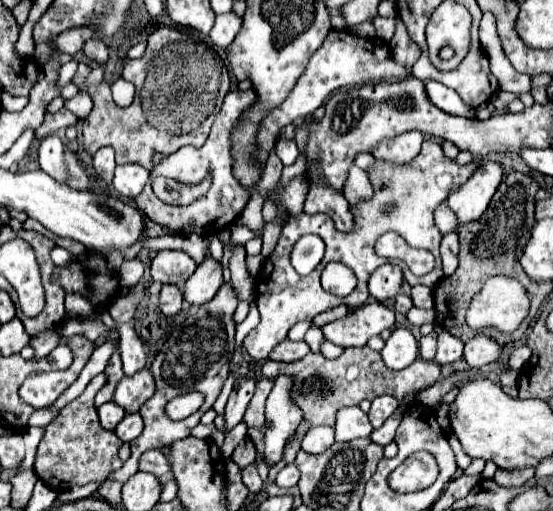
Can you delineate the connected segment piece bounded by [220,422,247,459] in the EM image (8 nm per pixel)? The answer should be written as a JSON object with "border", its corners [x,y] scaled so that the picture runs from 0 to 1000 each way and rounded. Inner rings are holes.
{"border":[[[441,826],[429,830],[420,841],[407,849],[407,861],[398,877],[401,892],[407,898],[418,894],[418,888],[434,865],[443,857],[447,834]]]}

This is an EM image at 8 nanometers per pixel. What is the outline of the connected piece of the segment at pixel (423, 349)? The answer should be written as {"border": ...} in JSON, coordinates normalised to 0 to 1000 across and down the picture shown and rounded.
{"border":[[[779,650],[779,654],[772,654],[772,658],[765,658],[765,661],[758,665],[758,697],[761,697],[765,705],[783,705],[783,701],[787,701],[783,673],[787,673],[787,681],[790,681],[790,654],[787,654],[787,650]]]}

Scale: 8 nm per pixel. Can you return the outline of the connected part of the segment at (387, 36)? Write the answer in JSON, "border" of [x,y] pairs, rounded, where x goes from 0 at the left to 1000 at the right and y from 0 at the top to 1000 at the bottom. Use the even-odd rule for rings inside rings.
{"border":[[[682,31],[675,39],[675,51],[682,59],[682,70],[693,74],[696,82],[703,82],[711,74],[711,67],[714,67],[714,43],[711,43],[711,35],[689,35],[689,31]]]}

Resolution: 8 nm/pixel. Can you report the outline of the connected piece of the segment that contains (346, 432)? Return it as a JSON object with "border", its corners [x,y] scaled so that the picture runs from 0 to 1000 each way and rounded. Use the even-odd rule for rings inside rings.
{"border":[[[649,795],[620,798],[609,810],[606,861],[613,861],[613,865],[642,861],[642,857],[653,857],[653,853],[667,853],[671,845],[675,845],[675,834],[664,822],[664,810]]]}

